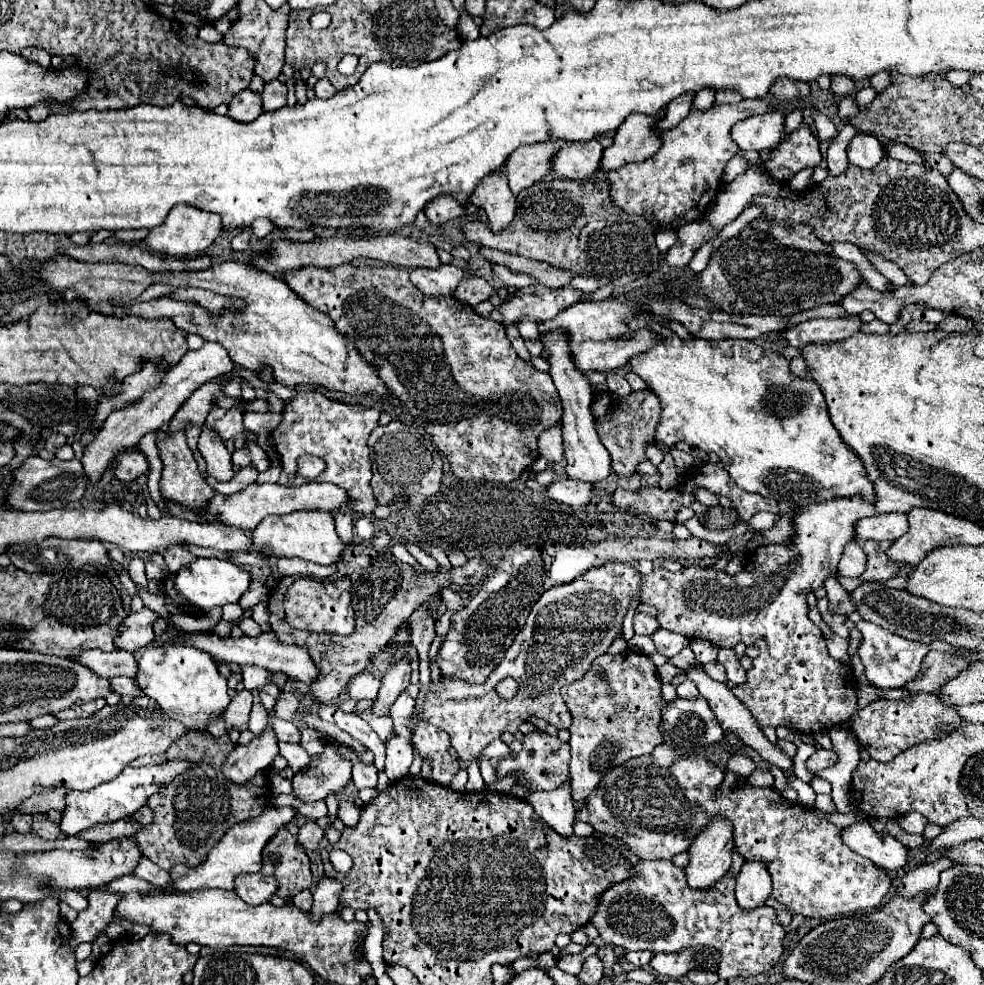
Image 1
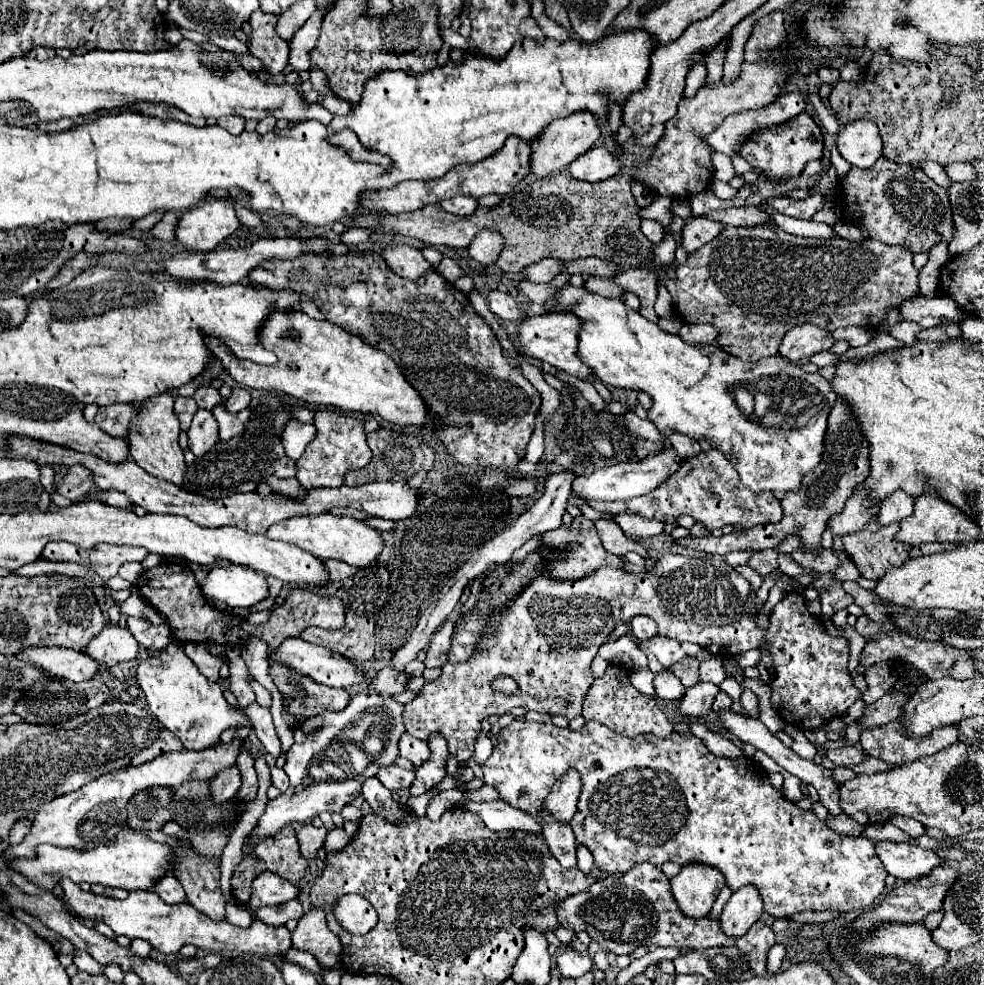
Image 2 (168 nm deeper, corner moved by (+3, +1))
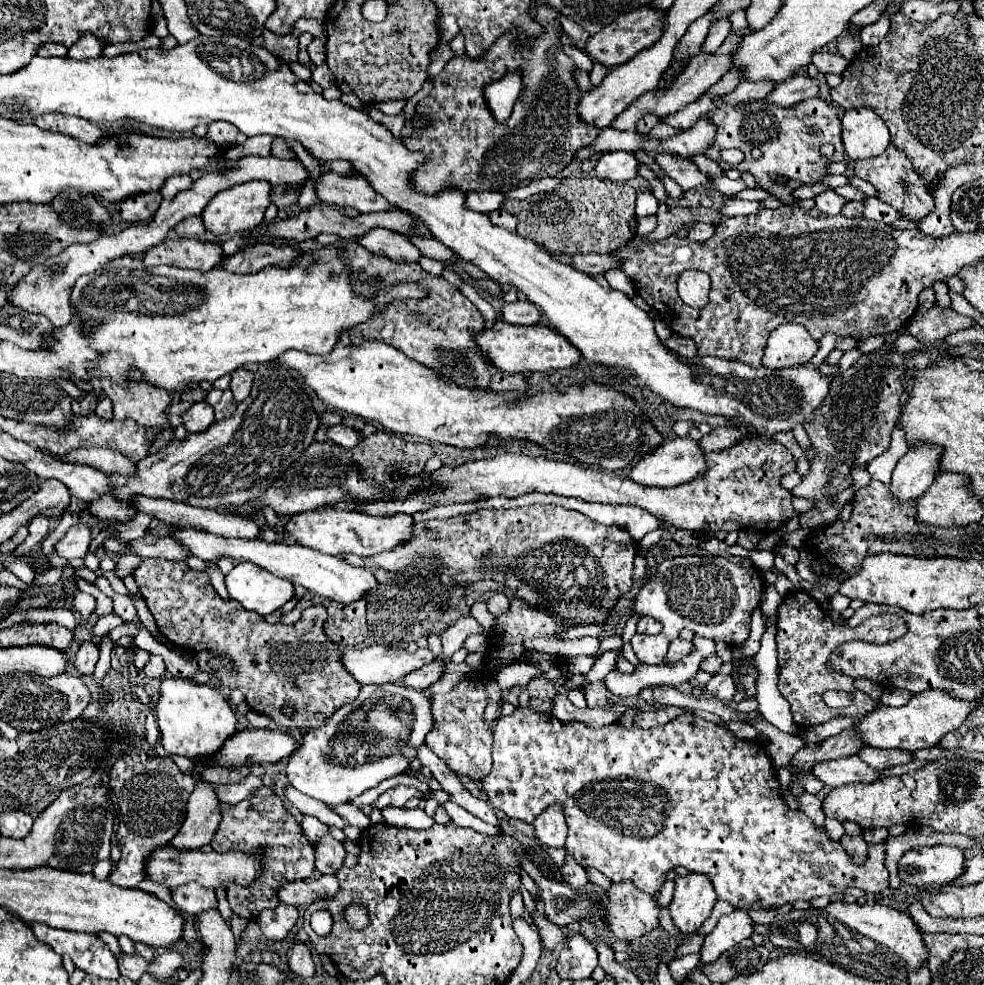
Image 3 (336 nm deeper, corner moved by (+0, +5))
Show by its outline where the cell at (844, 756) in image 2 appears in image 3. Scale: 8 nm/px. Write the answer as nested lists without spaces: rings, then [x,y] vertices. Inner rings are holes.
[[[866,747],[866,751],[860,749],[856,755],[874,769],[886,769],[886,767],[902,765],[902,763],[908,763],[912,759],[908,751],[898,751],[898,749],[878,751],[878,747]]]

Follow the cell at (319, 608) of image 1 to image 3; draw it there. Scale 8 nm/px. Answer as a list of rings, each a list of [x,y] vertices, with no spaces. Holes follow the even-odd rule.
[[[144,559],[144,563],[134,571],[134,579],[138,583],[138,589],[144,597],[150,613],[156,619],[158,631],[166,637],[166,641],[188,653],[198,653],[202,649],[208,649],[212,653],[212,657],[228,655],[236,663],[238,673],[214,671],[212,673],[214,681],[224,687],[230,687],[230,689],[240,689],[246,695],[246,701],[254,711],[268,715],[282,729],[320,727],[326,721],[326,717],[330,717],[336,709],[352,703],[358,697],[360,685],[350,677],[350,673],[342,667],[342,663],[338,663],[340,655],[342,655],[340,647],[336,643],[328,641],[328,637],[322,629],[322,625],[328,617],[326,607],[322,603],[304,609],[300,621],[296,621],[294,625],[282,625],[282,623],[274,625],[268,623],[264,616],[254,613],[254,611],[246,611],[236,601],[224,601],[210,585],[208,575],[190,569],[184,561],[170,563],[166,559]],[[294,685],[302,685],[302,689],[298,691]],[[284,705],[292,705],[294,713],[286,715],[282,711]]]

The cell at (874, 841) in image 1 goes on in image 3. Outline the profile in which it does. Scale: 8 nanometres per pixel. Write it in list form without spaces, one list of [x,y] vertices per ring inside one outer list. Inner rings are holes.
[[[934,845],[916,847],[898,861],[898,875],[904,883],[914,887],[946,885],[964,871],[964,853],[958,847]]]

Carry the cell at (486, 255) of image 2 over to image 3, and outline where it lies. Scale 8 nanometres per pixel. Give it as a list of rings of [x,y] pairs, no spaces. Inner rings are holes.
[[[502,209],[492,211],[488,217],[490,217],[490,221],[492,221],[494,225],[498,225],[498,227],[504,227],[504,229],[510,229],[510,231],[516,229],[516,219],[514,219],[514,215],[510,215],[510,213],[502,211]]]

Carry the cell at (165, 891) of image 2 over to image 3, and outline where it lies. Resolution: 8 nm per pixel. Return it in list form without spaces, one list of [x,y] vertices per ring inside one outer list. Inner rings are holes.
[[[186,883],[186,885],[172,889],[172,899],[182,911],[186,911],[190,915],[198,915],[198,913],[218,905],[214,889],[206,889],[196,883]]]

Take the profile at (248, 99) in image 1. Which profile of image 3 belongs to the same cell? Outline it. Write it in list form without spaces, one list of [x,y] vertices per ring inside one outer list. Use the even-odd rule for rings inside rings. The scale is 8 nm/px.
[[[218,121],[218,123],[208,125],[208,135],[206,137],[220,147],[228,147],[228,145],[236,145],[238,129],[234,125],[226,123],[226,121]]]

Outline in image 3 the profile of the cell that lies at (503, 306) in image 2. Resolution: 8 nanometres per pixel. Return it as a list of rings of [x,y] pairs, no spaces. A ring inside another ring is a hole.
[[[518,299],[514,303],[504,303],[502,319],[514,325],[536,325],[540,321],[540,313],[530,301]]]

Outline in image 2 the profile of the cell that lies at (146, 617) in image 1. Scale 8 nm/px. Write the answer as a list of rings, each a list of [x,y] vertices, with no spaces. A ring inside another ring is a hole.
[[[105,625],[99,635],[95,635],[89,645],[83,649],[87,657],[101,663],[111,673],[117,671],[117,665],[121,661],[133,661],[137,657],[139,643],[129,633],[129,629],[121,627],[109,627]]]

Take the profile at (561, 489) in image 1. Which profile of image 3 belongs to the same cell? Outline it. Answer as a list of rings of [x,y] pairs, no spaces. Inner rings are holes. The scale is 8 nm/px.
[[[676,437],[676,439],[668,439],[666,443],[658,445],[654,451],[646,453],[646,457],[642,457],[622,477],[632,479],[634,483],[644,485],[644,487],[676,487],[676,485],[682,485],[682,483],[694,479],[704,469],[706,469],[704,451],[698,447],[698,443],[692,441],[690,437],[686,437],[686,439]]]

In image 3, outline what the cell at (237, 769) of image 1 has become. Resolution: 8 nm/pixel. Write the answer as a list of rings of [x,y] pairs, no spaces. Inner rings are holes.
[[[200,779],[188,799],[186,821],[182,823],[170,845],[178,849],[198,849],[202,845],[208,845],[220,819],[220,799],[214,791],[214,785],[206,779]]]

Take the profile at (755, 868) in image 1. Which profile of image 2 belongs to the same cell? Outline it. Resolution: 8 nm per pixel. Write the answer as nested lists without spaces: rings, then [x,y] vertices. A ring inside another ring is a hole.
[[[743,887],[735,891],[727,901],[719,917],[721,931],[727,937],[741,937],[751,929],[751,925],[761,917],[761,913],[763,913],[763,901],[759,899],[755,887]]]

